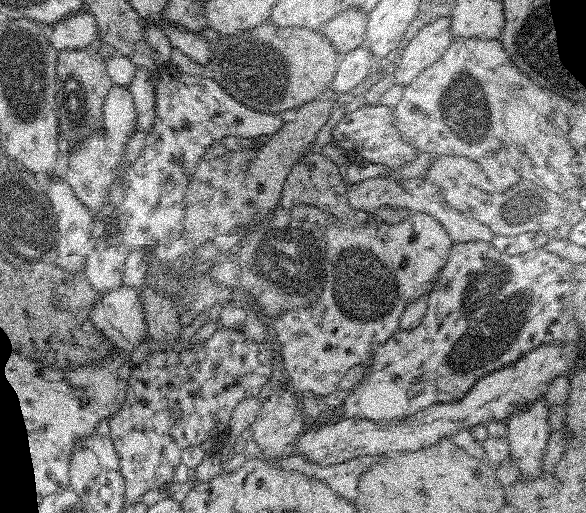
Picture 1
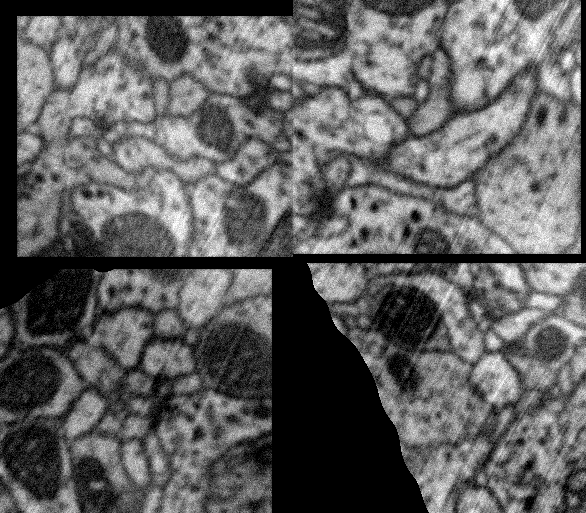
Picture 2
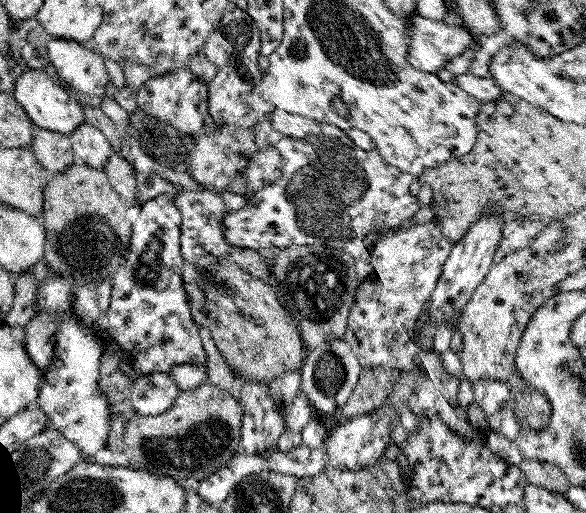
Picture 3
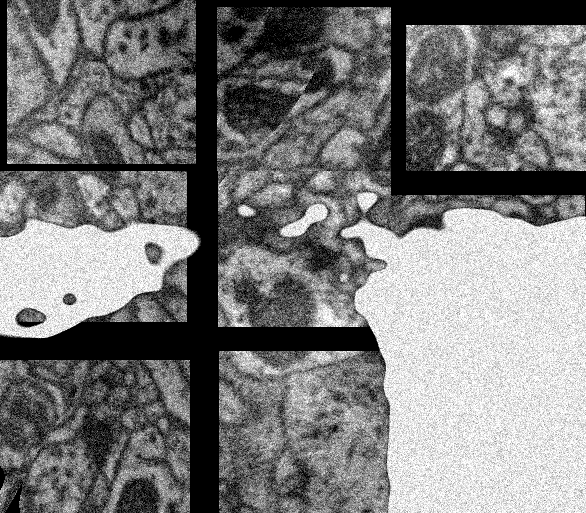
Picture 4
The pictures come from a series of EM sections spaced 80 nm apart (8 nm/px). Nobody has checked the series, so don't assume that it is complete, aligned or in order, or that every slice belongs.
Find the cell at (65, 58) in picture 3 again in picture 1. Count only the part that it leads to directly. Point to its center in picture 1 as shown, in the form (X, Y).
(427, 45)

